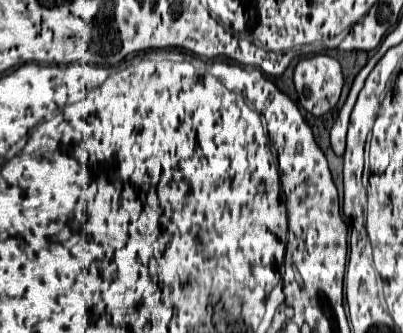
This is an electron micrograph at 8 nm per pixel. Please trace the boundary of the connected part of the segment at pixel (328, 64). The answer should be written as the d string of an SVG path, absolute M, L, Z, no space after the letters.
M318 54L298 62L294 70L294 84L300 104L314 116L330 112L340 98L344 76L336 58Z

